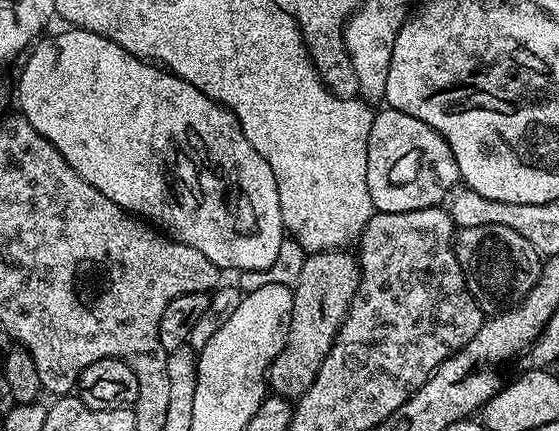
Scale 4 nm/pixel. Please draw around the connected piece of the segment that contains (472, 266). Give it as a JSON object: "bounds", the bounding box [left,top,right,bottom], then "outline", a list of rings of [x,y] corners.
{"bounds":[455,226,542,314],"outline":[[[466,226],[455,233],[456,257],[464,281],[476,304],[485,314],[514,308],[534,290],[540,277],[542,257],[510,226]]]}

